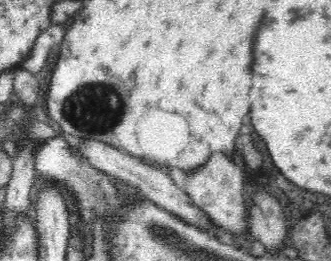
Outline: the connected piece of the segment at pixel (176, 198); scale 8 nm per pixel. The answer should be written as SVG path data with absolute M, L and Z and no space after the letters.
M82 140L79 148L73 148L73 150L85 158L92 167L96 167L117 178L117 180L122 180L122 182L127 182L130 186L134 186L135 192L139 192L139 196L156 203L156 205L160 205L160 207L168 212L174 213L176 217L180 217L186 223L196 225L201 229L203 228L204 231L210 231L212 235L216 235L216 238L223 232L219 226L215 226L208 219L203 210L200 210L194 204L194 201L191 200L185 190L178 188L168 173L164 173L160 169L148 165L146 162L141 162L139 157L130 155L99 140Z

